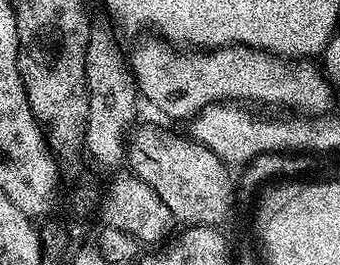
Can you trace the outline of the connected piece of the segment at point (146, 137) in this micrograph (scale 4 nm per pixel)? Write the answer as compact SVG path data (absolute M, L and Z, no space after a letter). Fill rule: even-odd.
M142 127L133 132L128 143L128 163L131 163L133 174L144 180L153 191L172 209L175 220L182 225L218 225L218 222L236 203L236 183L230 180L231 168L223 163L216 153L195 142L194 139L182 135L165 135L154 127Z

